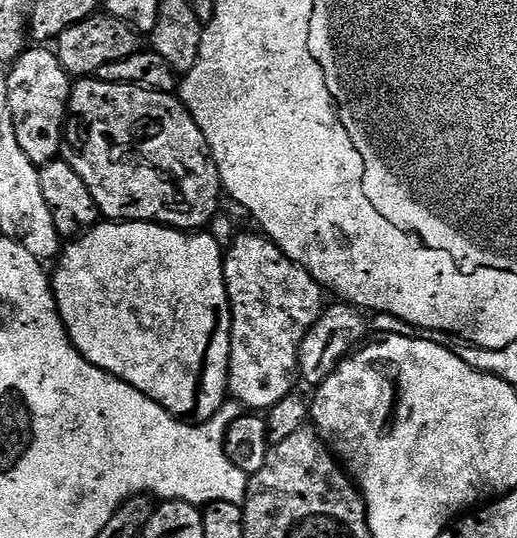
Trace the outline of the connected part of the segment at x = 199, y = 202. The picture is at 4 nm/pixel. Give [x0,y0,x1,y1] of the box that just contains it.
[67,76,223,232]

